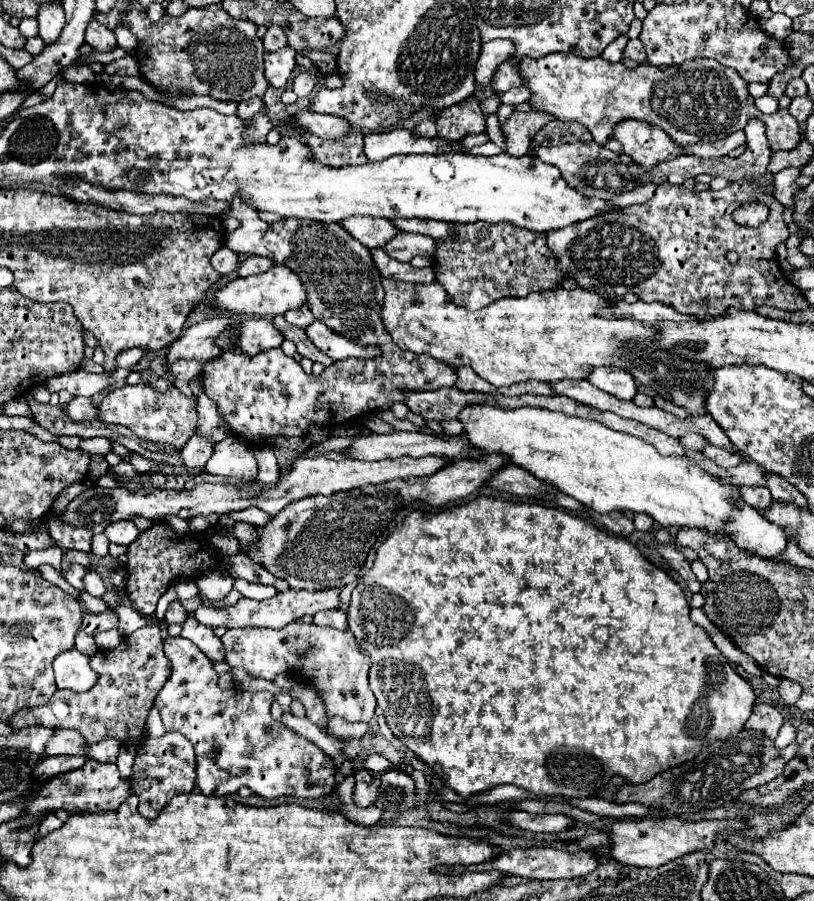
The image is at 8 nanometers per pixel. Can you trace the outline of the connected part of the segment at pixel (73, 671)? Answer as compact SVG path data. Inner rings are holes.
M77 649L63 651L53 661L55 683L57 689L71 689L71 691L89 691L95 685L95 671L89 667L89 657L79 653Z

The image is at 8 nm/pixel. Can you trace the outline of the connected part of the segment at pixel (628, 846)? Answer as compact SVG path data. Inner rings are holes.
M661 817L661 819L619 819L611 825L609 831L609 859L633 865L633 867L659 867L661 863L669 863L669 859L677 859L687 855L689 851L713 849L713 839L717 835L717 821L683 821L677 817Z

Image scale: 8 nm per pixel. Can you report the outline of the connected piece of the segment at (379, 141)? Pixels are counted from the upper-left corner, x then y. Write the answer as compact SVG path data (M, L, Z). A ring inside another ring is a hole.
M389 129L365 135L365 155L369 161L383 161L401 153L447 153L449 145L441 139L413 137L407 129Z

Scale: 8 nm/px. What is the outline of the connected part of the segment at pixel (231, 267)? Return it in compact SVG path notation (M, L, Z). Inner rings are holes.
M221 247L213 257L211 257L211 265L221 273L221 275L229 275L237 269L239 265L239 255L235 251L229 251L229 247Z

